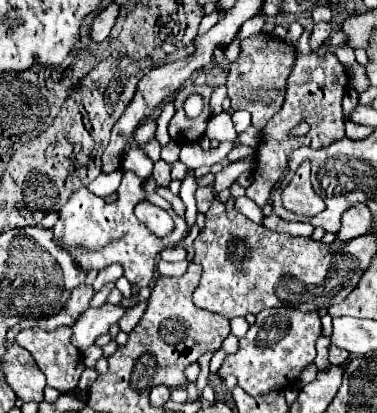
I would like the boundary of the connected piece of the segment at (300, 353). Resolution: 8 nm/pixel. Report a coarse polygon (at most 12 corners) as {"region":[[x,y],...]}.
{"region":[[270,308],[218,370],[250,396],[284,390],[316,358],[316,312]]}

